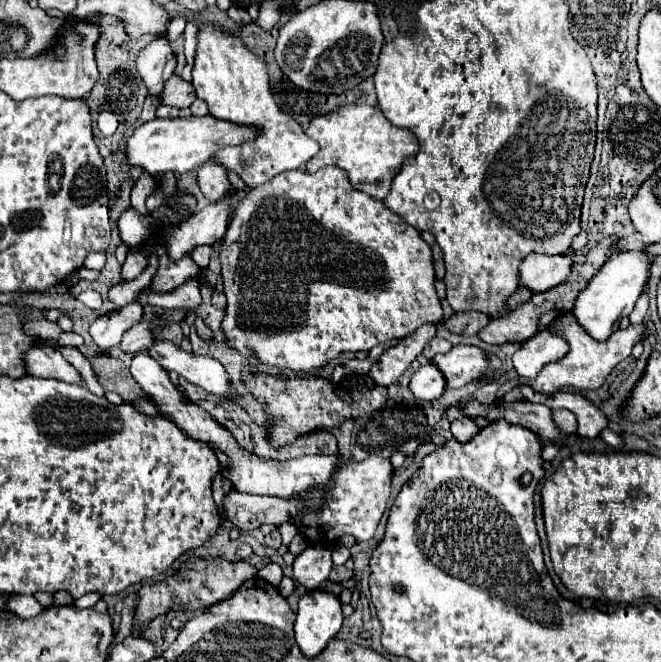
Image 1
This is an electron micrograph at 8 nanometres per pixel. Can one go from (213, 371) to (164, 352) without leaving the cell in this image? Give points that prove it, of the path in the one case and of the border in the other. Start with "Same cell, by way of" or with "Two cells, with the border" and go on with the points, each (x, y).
Same cell, by way of (189, 362)

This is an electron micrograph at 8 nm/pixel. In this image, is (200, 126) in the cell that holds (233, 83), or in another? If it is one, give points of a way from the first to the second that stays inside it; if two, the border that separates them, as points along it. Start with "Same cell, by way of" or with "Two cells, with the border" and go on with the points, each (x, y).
Two cells, with the border (209, 114), (212, 114), (214, 117), (217, 117), (221, 120), (251, 126)

